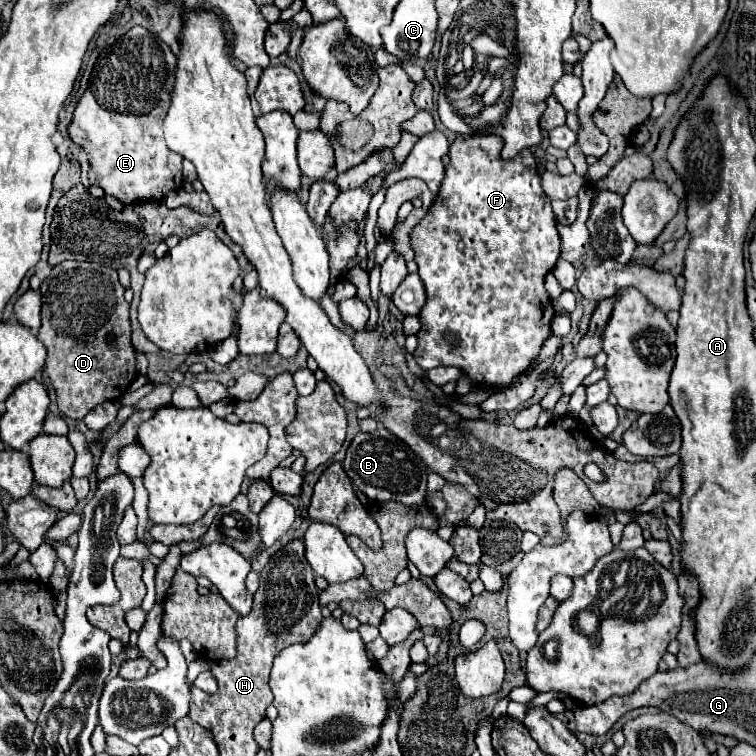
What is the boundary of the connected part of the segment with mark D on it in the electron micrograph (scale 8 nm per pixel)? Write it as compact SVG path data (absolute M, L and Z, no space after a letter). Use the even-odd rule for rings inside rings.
M65 260L51 270L39 288L43 296L41 328L37 338L47 348L45 374L49 376L55 392L59 410L69 418L85 418L95 406L103 402L115 402L137 378L135 348L131 344L131 322L129 322L129 302L123 298L125 288L119 284L117 272L103 264L93 262L71 262ZM115 332L115 346L105 342L105 334Z

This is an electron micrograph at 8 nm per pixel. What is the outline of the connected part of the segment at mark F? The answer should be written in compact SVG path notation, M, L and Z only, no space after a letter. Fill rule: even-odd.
M471 136L471 138L457 138L451 148L449 148L449 166L445 168L445 178L441 182L439 194L433 200L433 206L429 208L427 216L415 226L415 230L411 232L411 246L415 250L415 262L419 266L419 276L425 284L425 306L419 312L419 320L421 320L421 330L417 332L419 338L419 346L415 350L415 362L427 370L427 368L439 368L439 366L453 366L459 368L465 376L469 376L475 386L479 388L497 388L497 386L509 386L513 380L517 380L519 376L523 376L531 364L537 360L537 356L541 354L541 346L553 336L553 328L551 328L551 320L555 316L551 298L543 286L545 274L553 270L553 266L559 260L559 252L561 252L561 238L557 234L555 228L555 218L553 218L553 210L551 210L551 202L547 198L547 194L543 192L541 186L541 176L537 174L537 162L533 158L533 154L529 150L519 152L513 160L503 160L501 158L501 148L503 148L503 140L499 136ZM449 330L451 334L457 336L455 342L445 340L443 332Z

